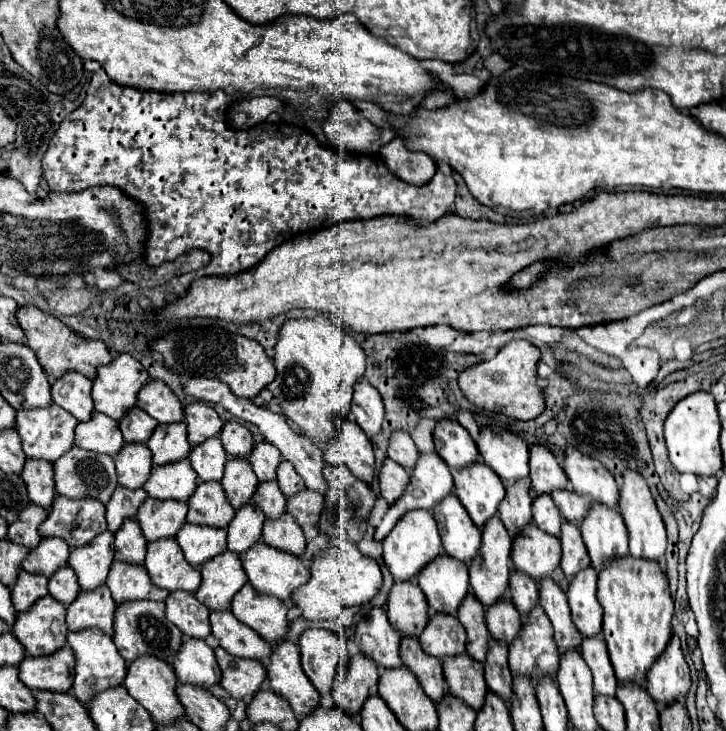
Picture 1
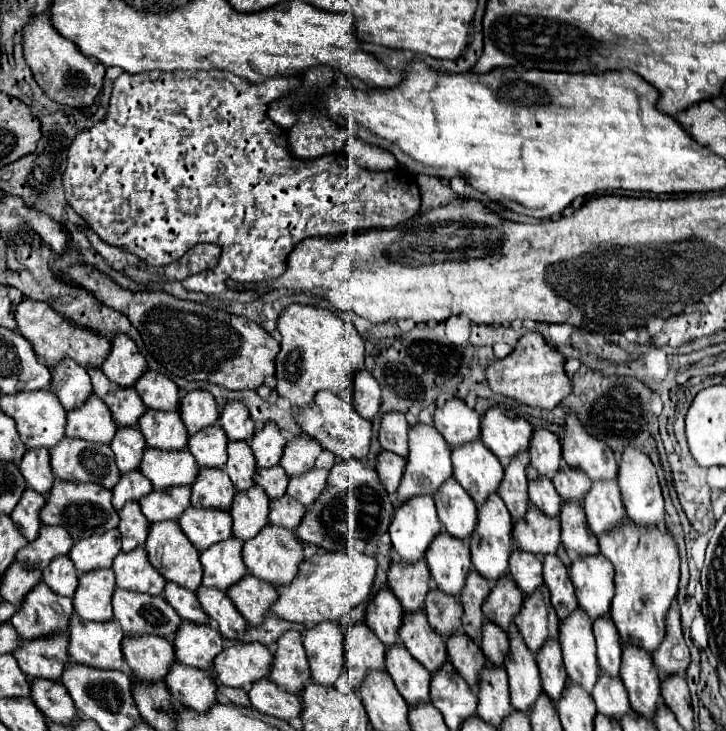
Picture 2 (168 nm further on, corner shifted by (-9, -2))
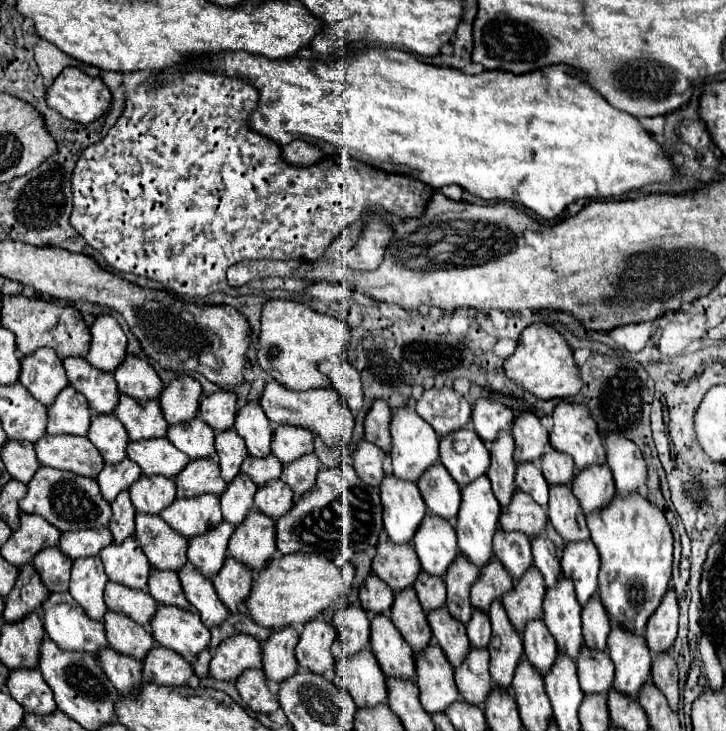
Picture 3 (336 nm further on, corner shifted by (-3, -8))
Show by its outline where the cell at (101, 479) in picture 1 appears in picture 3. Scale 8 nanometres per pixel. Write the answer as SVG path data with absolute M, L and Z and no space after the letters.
M41 436L35 444L37 460L41 464L69 470L81 476L97 478L103 468L103 458L85 436Z

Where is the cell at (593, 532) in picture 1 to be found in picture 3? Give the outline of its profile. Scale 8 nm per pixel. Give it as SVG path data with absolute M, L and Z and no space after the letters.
M593 464L593 468L577 472L571 490L581 502L583 512L593 514L603 506L607 506L615 494L613 474L609 472L607 464Z

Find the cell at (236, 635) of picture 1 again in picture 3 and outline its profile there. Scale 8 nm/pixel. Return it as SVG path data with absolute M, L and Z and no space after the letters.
M189 562L181 568L179 580L187 600L191 602L193 610L197 610L207 628L221 624L229 616L229 610L219 600L211 580L205 580L205 576L201 576L201 572L197 572L197 568L193 568Z

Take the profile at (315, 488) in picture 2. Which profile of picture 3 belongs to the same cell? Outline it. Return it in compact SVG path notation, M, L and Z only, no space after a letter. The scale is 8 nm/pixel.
M311 452L309 456L301 456L301 460L295 460L293 464L287 464L283 468L281 480L285 484L291 486L291 490L295 492L295 496L303 496L309 488L313 488L313 482L317 478L317 472L321 468L321 462L317 458L315 452Z

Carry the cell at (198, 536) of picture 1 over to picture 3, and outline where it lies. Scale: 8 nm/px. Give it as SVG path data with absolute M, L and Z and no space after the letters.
M193 496L189 500L177 498L169 508L163 508L159 516L185 538L203 534L223 520L217 496Z

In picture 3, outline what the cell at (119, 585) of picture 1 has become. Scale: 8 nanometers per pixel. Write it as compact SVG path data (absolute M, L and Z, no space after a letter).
M135 536L129 540L123 540L121 544L109 544L99 552L99 558L103 560L105 572L109 580L125 584L135 590L145 590L147 588L147 578L151 564L143 556Z

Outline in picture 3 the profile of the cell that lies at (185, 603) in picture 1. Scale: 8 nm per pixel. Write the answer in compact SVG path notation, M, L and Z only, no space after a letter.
M151 568L149 574L149 594L159 602L159 604L169 604L169 606L179 606L179 608L191 608L187 602L179 576L177 572L157 572L157 568Z

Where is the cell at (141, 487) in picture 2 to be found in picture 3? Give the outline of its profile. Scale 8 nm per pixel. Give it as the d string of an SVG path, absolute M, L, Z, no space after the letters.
M125 458L123 464L105 464L105 468L97 476L97 482L101 486L103 498L107 502L113 502L115 496L121 490L127 490L139 476L141 476L141 470L137 468L137 464Z

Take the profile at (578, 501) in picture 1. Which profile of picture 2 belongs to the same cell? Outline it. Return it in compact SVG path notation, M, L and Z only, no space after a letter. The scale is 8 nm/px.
M567 466L561 468L561 472L553 478L555 490L563 500L573 500L573 502L583 502L585 494L591 490L591 480L587 474L579 470L571 470Z

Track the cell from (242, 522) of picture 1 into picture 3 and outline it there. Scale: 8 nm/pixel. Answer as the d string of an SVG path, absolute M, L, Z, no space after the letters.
M237 474L225 488L225 492L219 496L223 518L231 524L241 524L247 512L253 508L253 496L257 492L257 486L247 474Z

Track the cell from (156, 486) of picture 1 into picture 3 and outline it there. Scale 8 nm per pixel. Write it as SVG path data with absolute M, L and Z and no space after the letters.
M167 438L137 440L137 444L129 442L127 458L137 462L145 476L161 474L167 478L175 478L189 462L189 458L181 450L177 450Z

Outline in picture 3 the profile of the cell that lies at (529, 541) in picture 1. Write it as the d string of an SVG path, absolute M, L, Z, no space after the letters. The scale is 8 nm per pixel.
M521 490L513 492L513 500L509 506L501 508L501 528L511 532L519 530L525 532L529 538L545 534L547 524L547 512L533 502L533 498Z

